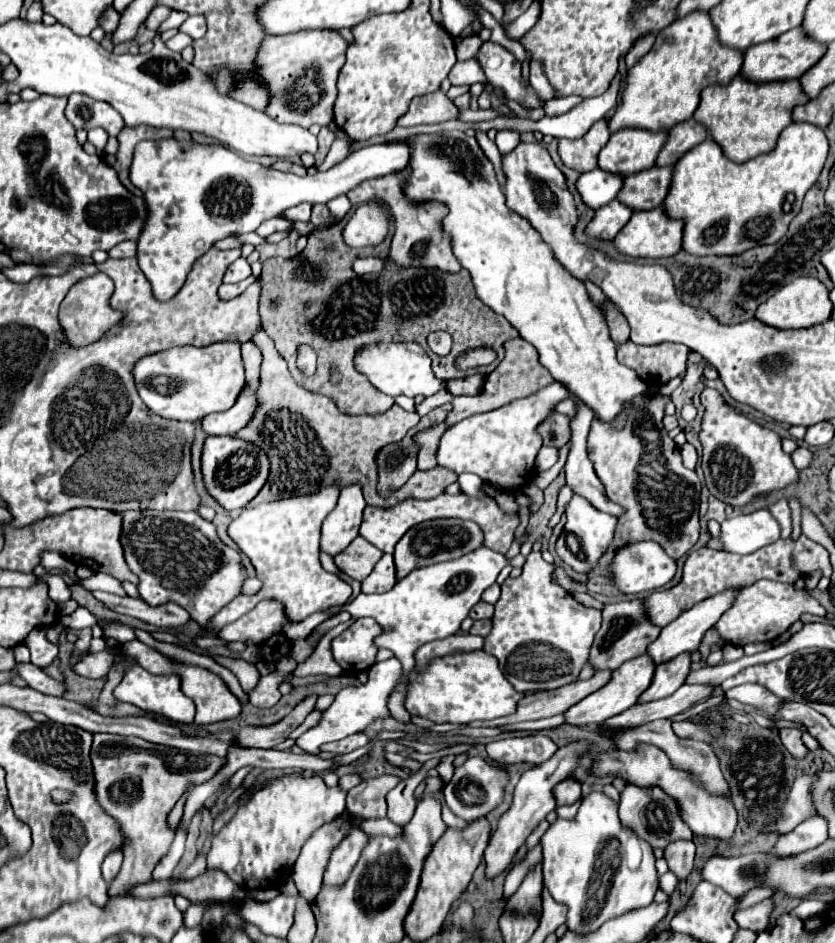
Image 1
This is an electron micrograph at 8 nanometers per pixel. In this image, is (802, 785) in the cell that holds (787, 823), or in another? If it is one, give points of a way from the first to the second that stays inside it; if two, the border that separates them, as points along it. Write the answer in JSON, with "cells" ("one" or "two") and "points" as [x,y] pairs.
{"cells":"one","points":[[799,805]]}

